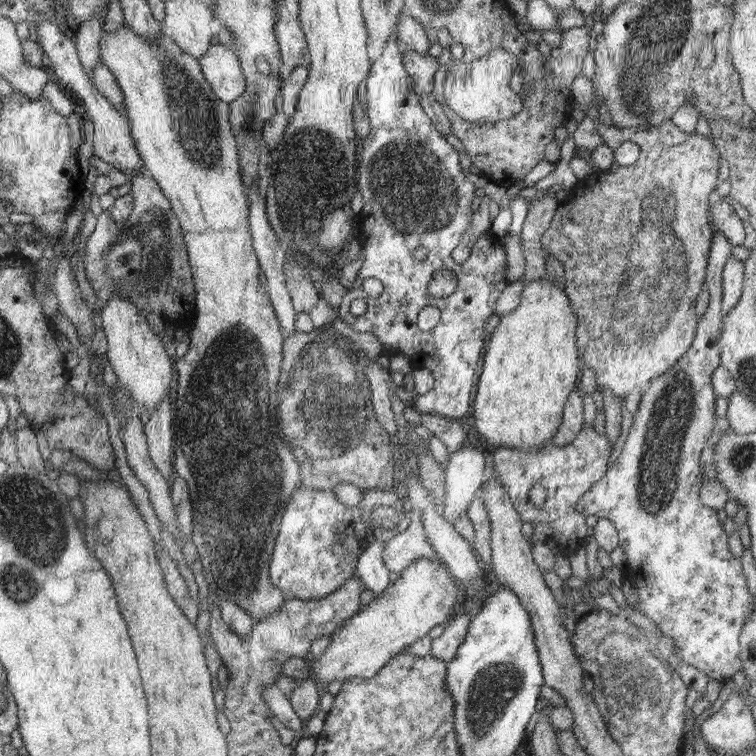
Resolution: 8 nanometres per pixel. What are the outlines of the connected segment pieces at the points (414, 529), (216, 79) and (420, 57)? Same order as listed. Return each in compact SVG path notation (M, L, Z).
M413 510L409 515L411 522L406 531L392 535L392 538L384 544L382 559L392 572L401 573L412 562L421 558L440 561L432 544L428 541L428 537L426 537L423 512Z
M212 45L200 63L205 79L222 101L230 104L245 94L248 82L241 58L229 46Z
M405 50L405 68L414 76L414 88L418 94L431 94L434 87L434 74L438 70L438 57L430 54L418 54Z

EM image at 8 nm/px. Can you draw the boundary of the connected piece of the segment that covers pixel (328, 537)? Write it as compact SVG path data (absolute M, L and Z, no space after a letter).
M301 485L293 493L281 519L270 577L286 599L326 599L342 587L354 574L354 566L362 554L364 537L356 536L352 526L352 510L337 499L337 494Z

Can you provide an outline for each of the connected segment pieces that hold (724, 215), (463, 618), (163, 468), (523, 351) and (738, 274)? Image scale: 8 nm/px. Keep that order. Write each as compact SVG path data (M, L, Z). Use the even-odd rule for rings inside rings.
M726 198L714 202L710 209L711 222L724 238L728 238L732 247L742 245L744 242L744 222L736 216L732 204L726 202Z
M462 605L462 611L449 621L445 625L443 633L431 642L430 654L448 664L456 656L458 648L462 646L462 642L468 634L468 624L470 624L470 617L463 610Z
M166 395L161 406L154 407L146 423L145 435L149 447L149 456L158 471L169 483L174 480L172 466L172 396Z
M542 277L524 285L524 289L520 294L520 305L516 310L510 314L502 315L500 322L496 328L491 332L489 339L486 343L485 364L482 367L481 380L477 386L477 398L474 399L474 424L476 424L475 435L484 442L485 445L491 449L495 448L516 448L516 449L540 449L544 448L544 442L555 438L556 430L560 430L560 418L562 418L562 408L569 402L569 396L572 390L576 388L578 376L580 376L580 362L581 356L578 356L577 345L577 326L578 319L574 313L572 301L569 295L565 292L564 284L554 283L553 280Z
M730 256L722 272L722 308L728 314L741 300L744 285L745 263Z

